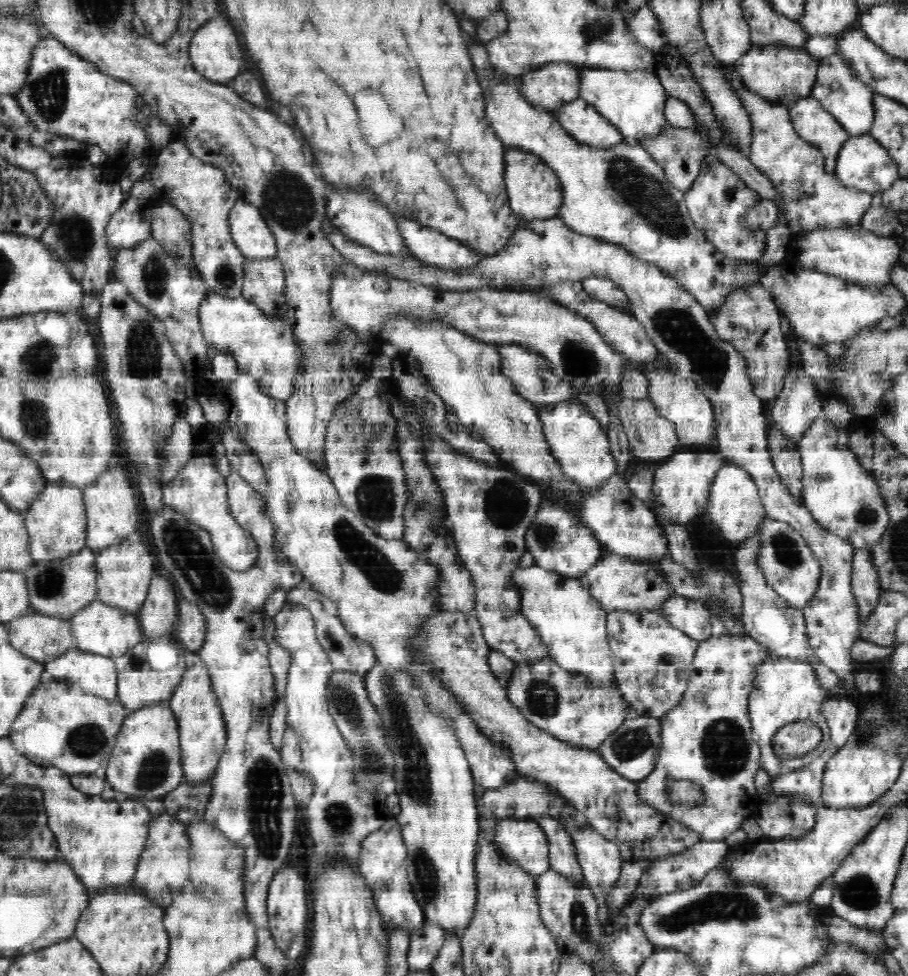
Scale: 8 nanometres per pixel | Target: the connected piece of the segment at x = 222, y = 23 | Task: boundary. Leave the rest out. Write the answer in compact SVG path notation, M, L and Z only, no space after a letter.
M219 14L209 19L208 22L202 23L196 31L193 32L193 38L189 44L189 57L192 65L204 78L210 82L220 84L231 84L231 81L240 74L242 70L244 54L238 44L238 34Z

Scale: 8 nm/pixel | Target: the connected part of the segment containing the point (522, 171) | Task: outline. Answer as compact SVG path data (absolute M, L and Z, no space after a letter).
M518 148L505 151L505 184L511 210L521 221L559 217L562 199L561 183L551 168L534 153Z

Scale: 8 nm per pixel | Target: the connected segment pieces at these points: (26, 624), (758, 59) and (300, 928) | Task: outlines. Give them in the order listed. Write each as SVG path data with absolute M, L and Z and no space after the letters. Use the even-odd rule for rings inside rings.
M29 611L8 624L9 641L21 654L37 662L48 662L74 647L69 619ZM46 644L58 644L56 655L44 654Z
M753 45L744 53L731 67L736 71L737 78L740 78L741 86L748 89L758 97L765 98L772 104L782 101L782 104L796 102L798 98L808 97L816 82L819 60L812 57L805 48L777 48L776 46L757 47Z
M284 868L272 877L267 892L267 915L269 918L269 929L274 938L276 946L284 953L287 959L300 958L306 952L308 946L308 934L306 926L310 922L308 918L308 892L306 882L300 876L296 868Z

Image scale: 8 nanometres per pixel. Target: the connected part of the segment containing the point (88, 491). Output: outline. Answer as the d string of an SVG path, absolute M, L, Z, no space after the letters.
M121 466L102 471L82 492L87 516L86 547L98 552L112 543L120 542L122 538L137 535L136 492L132 490Z

